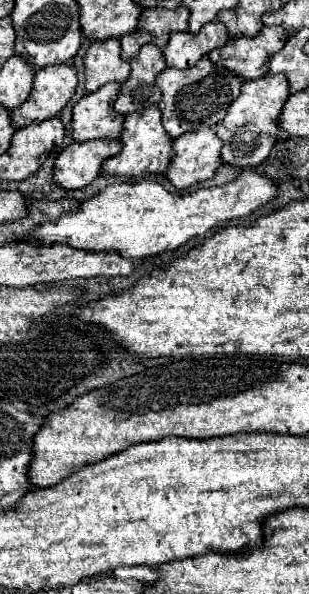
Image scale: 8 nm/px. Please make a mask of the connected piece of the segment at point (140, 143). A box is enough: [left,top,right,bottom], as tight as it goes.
[102,106,172,178]

